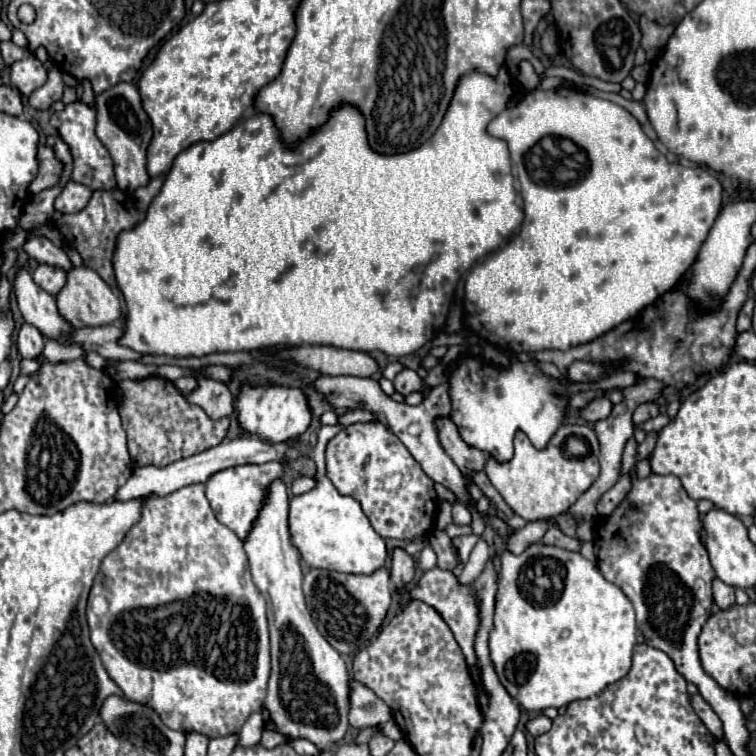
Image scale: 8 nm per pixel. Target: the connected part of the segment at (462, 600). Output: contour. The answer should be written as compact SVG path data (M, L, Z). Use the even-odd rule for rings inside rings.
M434 567L430 571L426 571L420 581L404 595L402 605L406 603L406 599L420 599L428 605L432 605L448 623L448 627L452 629L468 665L472 665L474 671L474 679L476 683L480 683L480 667L478 667L478 657L474 655L474 635L478 633L478 597L474 595L472 585L462 585L458 581L458 577L454 577L452 571L444 571L440 567Z

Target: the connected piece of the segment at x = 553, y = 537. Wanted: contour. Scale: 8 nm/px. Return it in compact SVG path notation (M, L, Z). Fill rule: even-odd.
M548 527L546 535L540 539L540 543L544 543L544 545L556 545L556 547L562 547L562 549L568 549L568 551L578 551L580 545L582 545L578 539L564 535L558 527Z

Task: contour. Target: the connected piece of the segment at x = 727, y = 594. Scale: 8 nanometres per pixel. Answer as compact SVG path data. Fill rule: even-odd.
M720 579L712 581L712 593L714 593L714 603L720 609L726 609L726 607L734 605L734 587L722 583Z

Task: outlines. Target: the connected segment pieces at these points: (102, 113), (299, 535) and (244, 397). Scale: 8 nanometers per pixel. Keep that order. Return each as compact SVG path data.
M82 81L78 85L80 101L96 105L96 135L102 141L102 145L108 149L112 161L114 161L114 173L116 173L116 185L122 191L136 191L138 187L148 185L150 175L146 171L146 149L152 139L152 123L146 115L140 93L134 83L118 83L104 91L102 95L94 95L88 81Z
M336 424L322 426L319 430L313 454L316 464L316 475L314 475L316 487L308 493L294 495L290 499L290 513L288 513L290 539L294 547L300 551L300 557L308 567L368 575L384 565L388 557L388 549L384 545L384 539L372 529L360 503L352 497L340 495L338 489L332 485L332 481L326 477L326 445L341 429Z
M242 387L236 401L238 423L248 435L258 435L268 443L282 443L298 437L310 427L310 407L300 389L282 387Z

